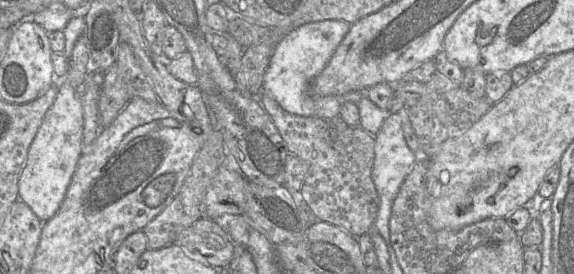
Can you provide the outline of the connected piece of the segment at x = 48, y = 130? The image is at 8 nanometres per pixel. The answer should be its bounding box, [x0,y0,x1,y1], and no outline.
[19,79,84,222]

